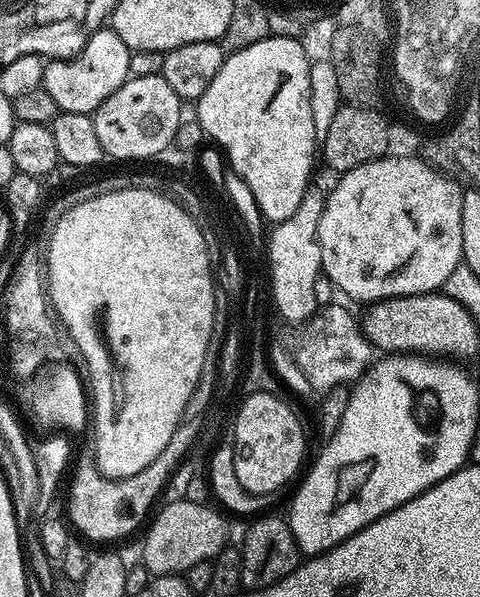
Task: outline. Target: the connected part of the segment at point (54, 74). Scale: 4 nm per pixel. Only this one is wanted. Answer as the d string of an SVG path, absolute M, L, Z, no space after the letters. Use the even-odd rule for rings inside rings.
M111 29L96 31L71 58L53 58L44 64L43 89L54 97L60 111L92 115L110 93L117 91L130 78L130 57L126 41ZM84 45L84 48L83 48Z

